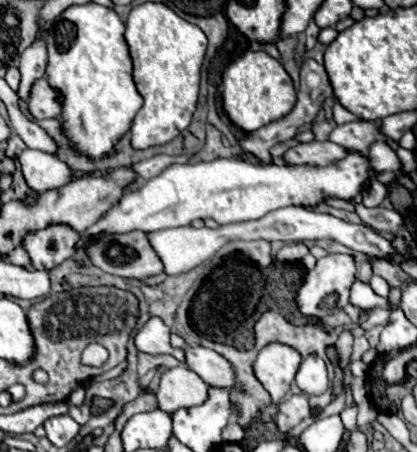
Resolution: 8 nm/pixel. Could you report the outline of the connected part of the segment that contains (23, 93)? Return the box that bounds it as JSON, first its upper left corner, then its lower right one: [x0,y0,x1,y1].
[17,39,47,101]

